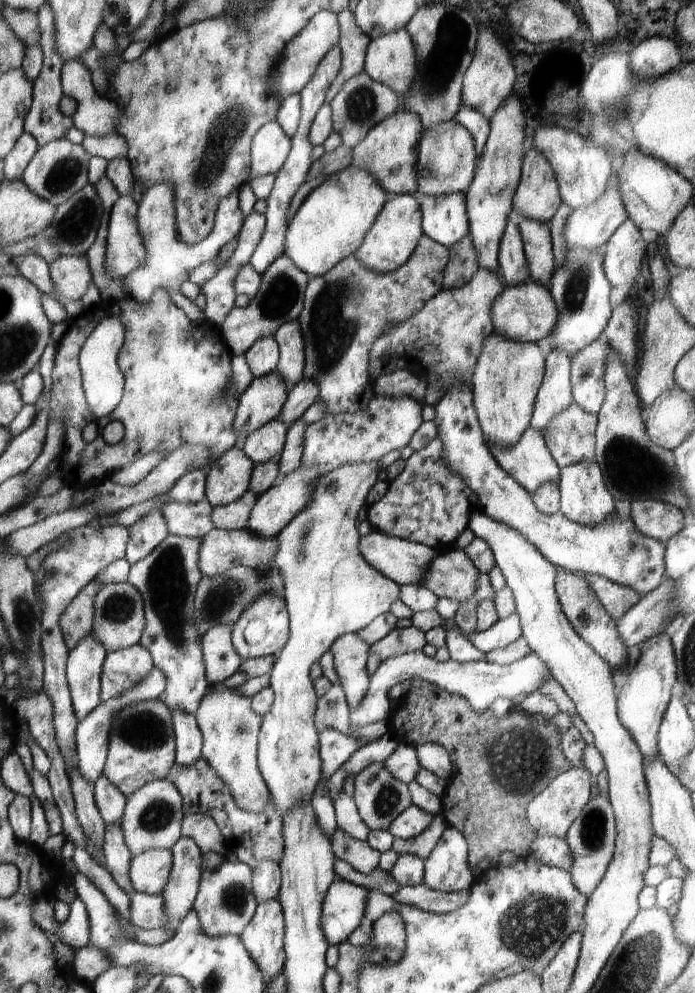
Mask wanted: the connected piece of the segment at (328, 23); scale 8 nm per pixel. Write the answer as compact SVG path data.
M320 11L311 22L304 27L296 38L285 47L285 56L277 63L277 76L271 81L269 93L278 95L281 100L288 95L300 93L315 73L322 57L336 44L339 39L339 22L337 14L332 11Z

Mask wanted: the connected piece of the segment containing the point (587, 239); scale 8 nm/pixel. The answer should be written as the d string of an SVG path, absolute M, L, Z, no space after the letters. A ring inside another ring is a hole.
M617 186L607 188L597 202L578 206L569 214L565 230L567 246L602 251L617 228L628 218Z

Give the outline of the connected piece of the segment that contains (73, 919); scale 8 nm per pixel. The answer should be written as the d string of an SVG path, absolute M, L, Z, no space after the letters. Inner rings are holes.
M78 895L71 904L69 919L61 924L65 942L68 946L83 949L91 944L92 921L90 911L84 899Z

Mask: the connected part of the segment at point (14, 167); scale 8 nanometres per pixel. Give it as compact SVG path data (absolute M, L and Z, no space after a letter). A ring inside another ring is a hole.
M28 131L18 139L14 150L5 158L5 178L23 179L32 159L35 158L39 148L42 147Z

